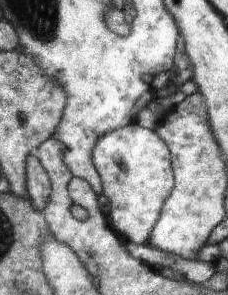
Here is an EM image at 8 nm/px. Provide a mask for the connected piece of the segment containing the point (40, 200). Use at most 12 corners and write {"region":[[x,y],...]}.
{"region":[[35,153],[25,166],[25,196],[42,212],[51,179]]}

